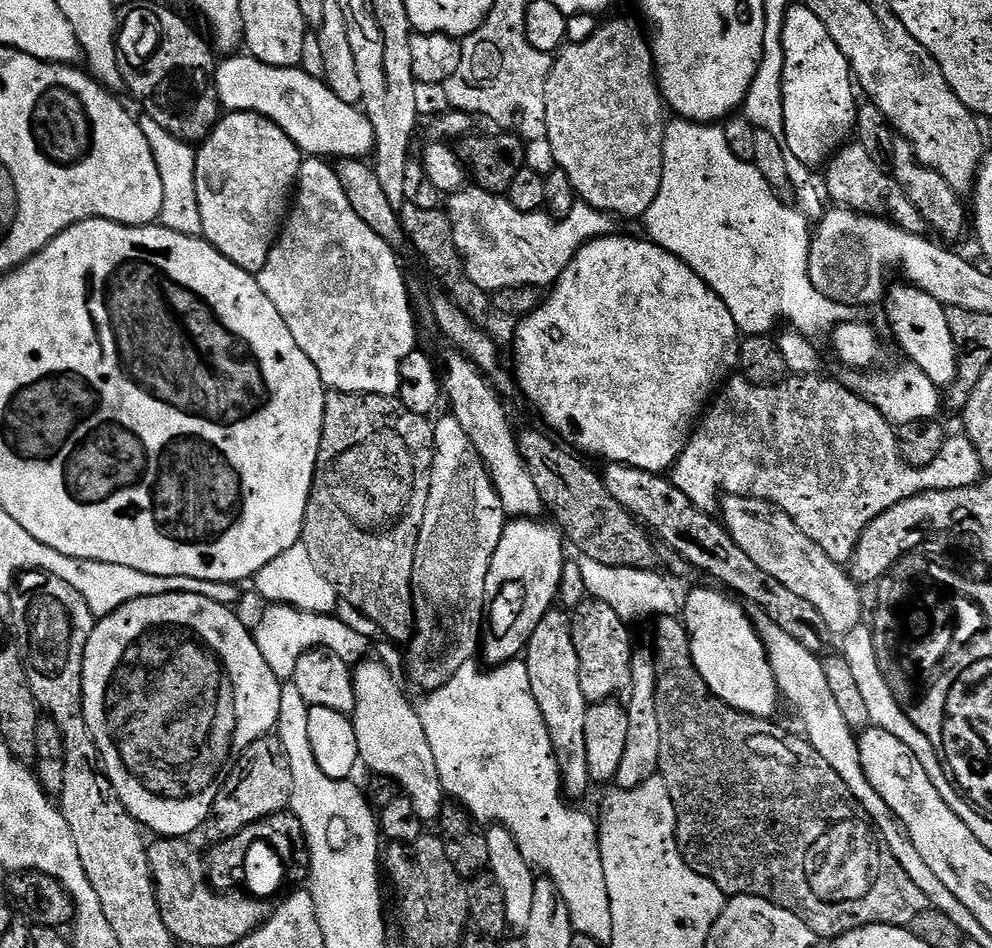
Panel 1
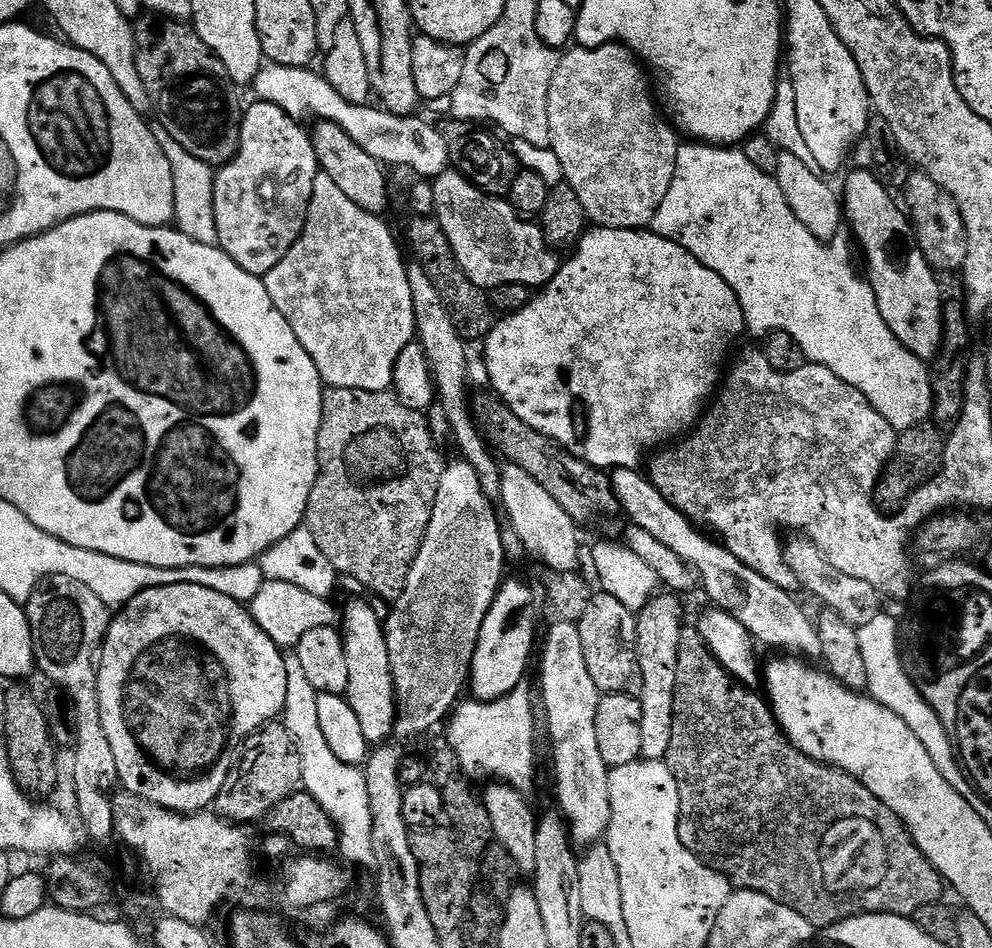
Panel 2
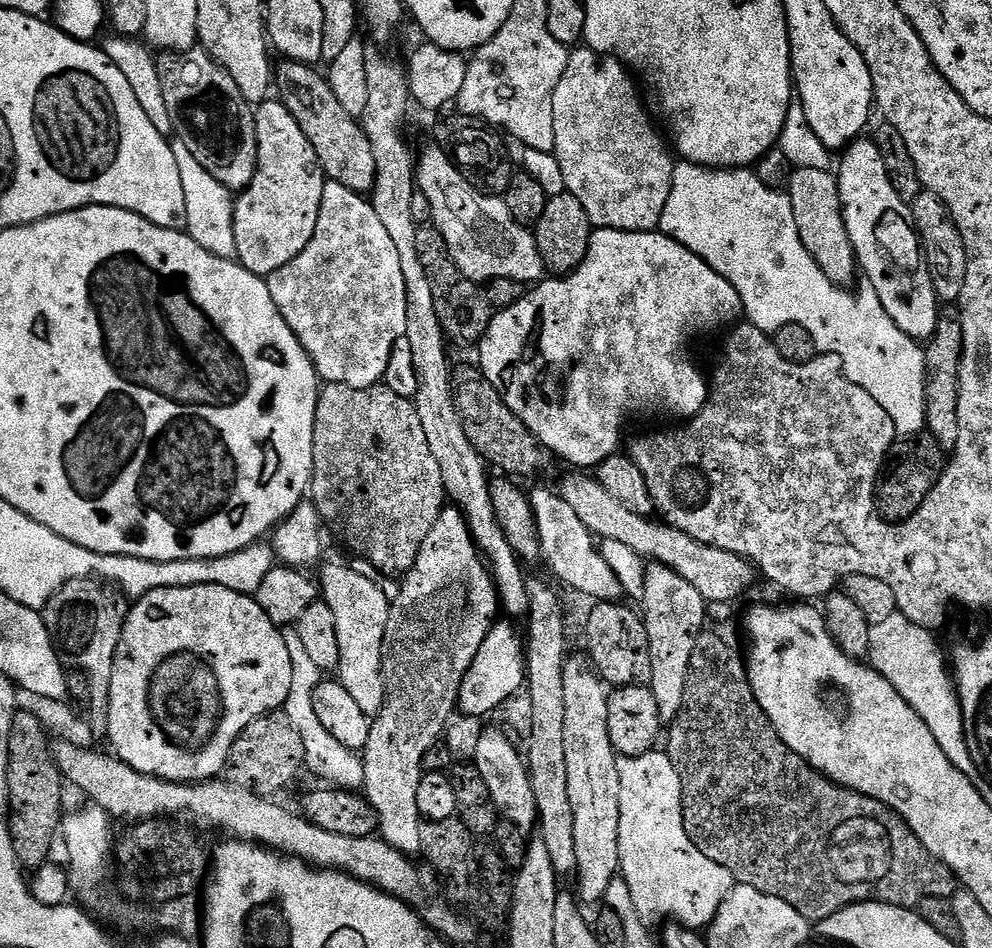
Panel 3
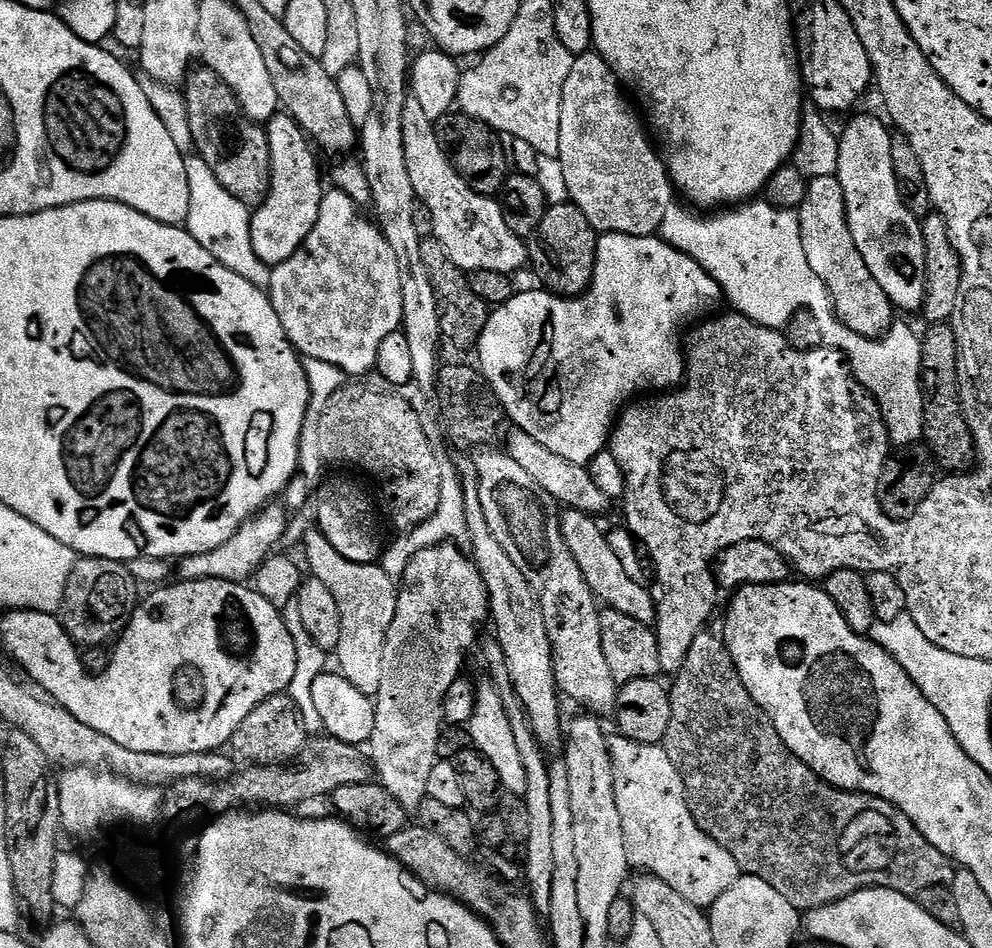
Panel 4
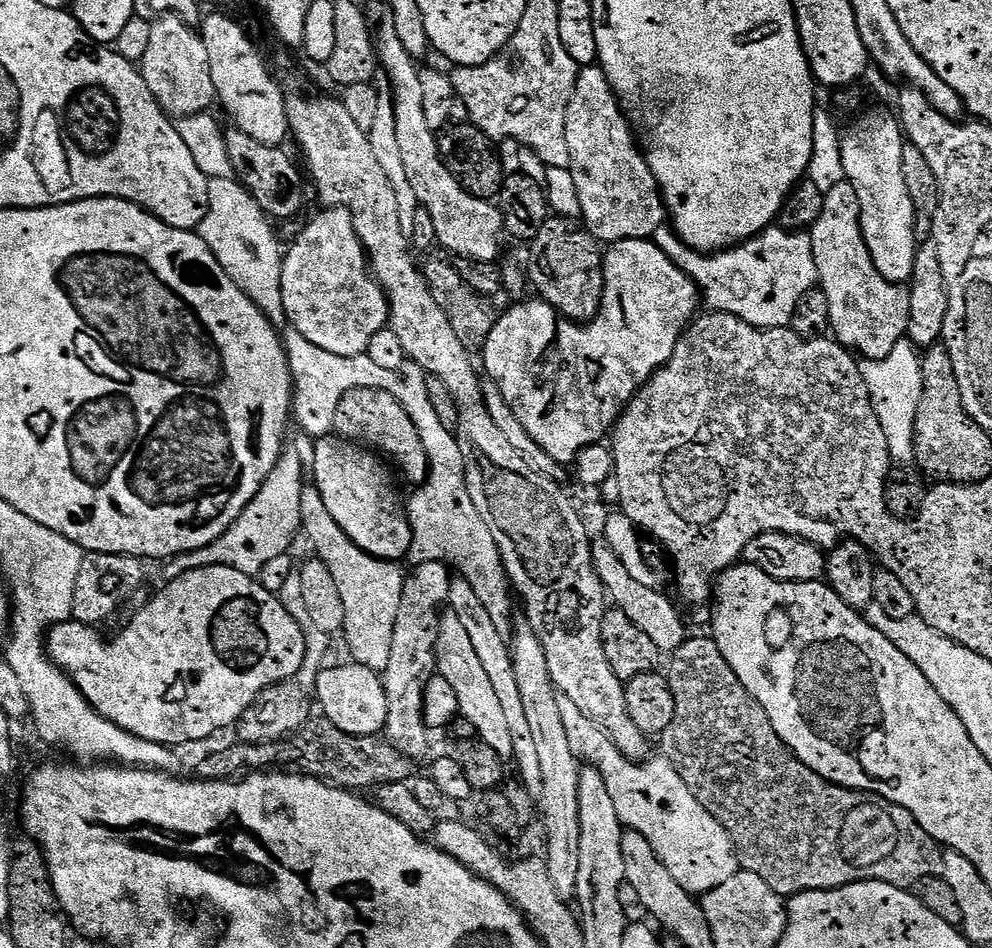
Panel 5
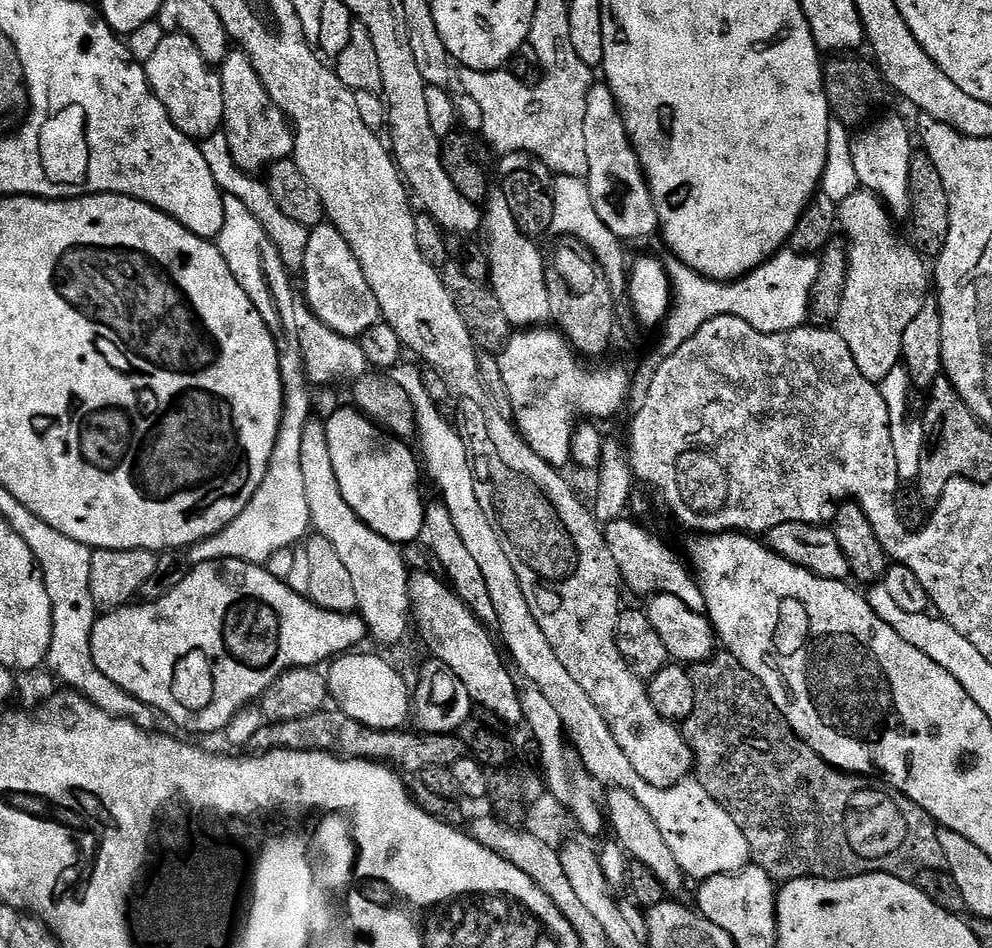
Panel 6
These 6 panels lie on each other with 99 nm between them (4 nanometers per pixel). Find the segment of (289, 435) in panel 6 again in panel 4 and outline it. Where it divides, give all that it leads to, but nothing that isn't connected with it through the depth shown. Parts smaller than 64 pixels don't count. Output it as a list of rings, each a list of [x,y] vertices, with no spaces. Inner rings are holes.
[[[198,154],[189,155],[185,159],[184,165],[186,166],[186,176],[190,182],[190,214],[186,221],[189,234],[203,248],[210,250],[210,254],[214,254],[214,258],[218,262],[222,262],[222,266],[226,266],[226,270],[234,270],[234,274],[246,278],[246,282],[254,282],[254,286],[267,289],[272,273],[269,265],[263,264],[258,258],[258,254],[254,254],[252,212],[249,205],[242,203],[234,194],[230,194],[230,190],[226,190],[222,186],[222,182],[218,182],[218,178],[214,178],[210,166],[206,166],[206,162]],[[273,502],[260,509],[251,520],[238,529],[234,538],[222,542],[209,552],[197,556],[185,556],[179,561],[180,580],[234,580],[244,582],[256,569],[277,551],[276,543],[284,536],[288,528],[289,513],[279,503]]]

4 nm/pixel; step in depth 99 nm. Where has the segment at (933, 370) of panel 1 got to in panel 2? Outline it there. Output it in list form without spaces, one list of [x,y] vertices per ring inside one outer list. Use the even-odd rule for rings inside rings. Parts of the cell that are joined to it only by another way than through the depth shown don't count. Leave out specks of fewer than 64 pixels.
[[[875,171],[852,172],[848,176],[848,181],[842,188],[842,208],[846,213],[846,220],[852,223],[852,232],[856,235],[856,240],[860,243],[860,248],[864,251],[864,260],[868,263],[866,279],[871,284],[878,310],[890,326],[894,338],[906,346],[906,350],[914,353],[918,359],[925,362],[935,361],[940,351],[940,338],[944,326],[944,310],[942,299],[940,300],[940,288],[936,285],[937,273],[933,272],[931,266],[926,262],[922,250],[916,245],[916,237],[912,230],[912,225],[901,205],[892,201],[893,193],[886,185],[880,181],[880,177]]]

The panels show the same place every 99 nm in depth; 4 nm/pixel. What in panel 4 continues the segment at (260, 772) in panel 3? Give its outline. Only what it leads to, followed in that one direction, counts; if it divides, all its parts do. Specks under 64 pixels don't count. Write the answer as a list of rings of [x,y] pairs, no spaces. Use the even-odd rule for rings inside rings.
[[[281,694],[266,698],[250,714],[246,714],[242,726],[234,730],[230,741],[231,755],[245,760],[245,765],[283,765],[295,760],[310,739],[310,733],[302,722],[302,714],[298,706],[292,701],[291,695]]]

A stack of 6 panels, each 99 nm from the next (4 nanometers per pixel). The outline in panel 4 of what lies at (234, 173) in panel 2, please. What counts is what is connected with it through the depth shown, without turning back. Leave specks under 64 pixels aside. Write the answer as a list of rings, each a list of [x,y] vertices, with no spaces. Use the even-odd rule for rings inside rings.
[[[277,114],[267,121],[266,131],[270,146],[272,184],[262,203],[252,212],[252,241],[254,254],[263,264],[275,266],[286,262],[309,237],[317,224],[318,211],[325,187],[316,160],[317,153],[304,131],[287,114]]]

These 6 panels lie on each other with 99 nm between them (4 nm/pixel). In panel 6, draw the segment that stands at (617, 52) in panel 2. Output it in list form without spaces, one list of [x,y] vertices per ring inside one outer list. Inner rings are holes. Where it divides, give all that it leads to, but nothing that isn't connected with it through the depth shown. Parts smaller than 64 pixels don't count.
[[[593,83],[588,92],[580,143],[588,163],[586,183],[590,202],[594,202],[594,210],[610,234],[622,242],[644,240],[647,236],[657,235],[660,219],[648,189],[648,179],[640,168],[640,160],[632,149],[632,140],[628,136],[620,107],[616,105],[607,83]]]

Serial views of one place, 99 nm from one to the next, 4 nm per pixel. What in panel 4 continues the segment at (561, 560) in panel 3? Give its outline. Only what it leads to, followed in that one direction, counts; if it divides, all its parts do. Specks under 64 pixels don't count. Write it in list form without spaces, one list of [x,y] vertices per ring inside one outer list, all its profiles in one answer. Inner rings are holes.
[[[568,510],[563,514],[565,516],[559,517],[560,533],[564,535],[566,546],[574,558],[574,562],[578,562],[578,570],[582,570],[597,601],[611,611],[626,614],[626,618],[634,618],[649,626],[655,625],[656,604],[652,601],[651,591],[645,585],[643,588],[640,580],[631,580],[626,574],[626,570],[622,570],[622,562],[618,562],[618,556],[609,546],[605,529],[600,529],[592,521],[595,519],[587,513]]]

